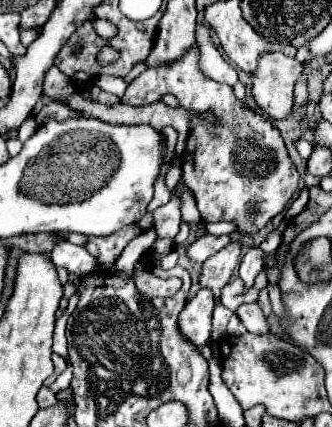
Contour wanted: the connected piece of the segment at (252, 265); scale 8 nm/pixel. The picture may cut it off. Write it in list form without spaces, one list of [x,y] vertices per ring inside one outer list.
[[[253,247],[245,253],[241,265],[239,265],[239,277],[245,281],[245,289],[251,289],[255,282],[255,277],[263,269],[263,253],[259,247]]]

